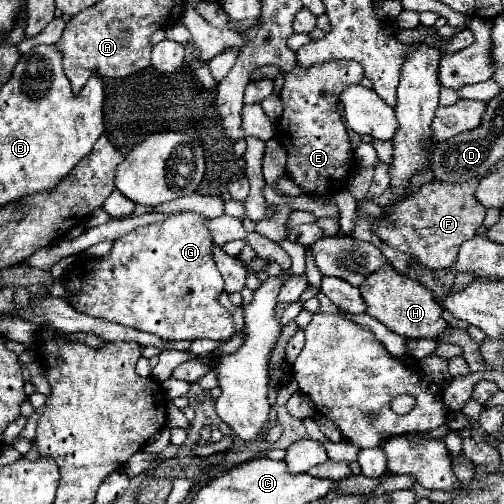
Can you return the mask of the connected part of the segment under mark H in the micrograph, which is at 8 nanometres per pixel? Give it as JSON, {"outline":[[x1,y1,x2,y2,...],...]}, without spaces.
{"outline":[[383,266,377,272,373,272,359,286,359,290,367,304,367,314,377,318,379,322,383,322,395,334,401,334,411,340,417,340,417,338,437,340,449,330,449,324,441,318,441,306,435,300,433,292,429,288,421,286,419,282,415,282,407,276,401,276,391,266]]}

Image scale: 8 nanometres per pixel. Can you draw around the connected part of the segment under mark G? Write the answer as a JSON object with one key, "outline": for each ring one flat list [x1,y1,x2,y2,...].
{"outline":[[191,210,167,216,159,224,141,226,119,240,115,240,111,252,99,260,85,260,65,272,59,280,65,282,67,302,89,316,99,316,123,326,131,326,165,340,227,340,233,336,233,318,219,304,223,292,223,278,213,260,213,236,207,226,209,218]]}

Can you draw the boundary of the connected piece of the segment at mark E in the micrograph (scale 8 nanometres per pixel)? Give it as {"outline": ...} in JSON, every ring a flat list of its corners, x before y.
{"outline":[[329,60,313,66,301,66,295,62,291,70,283,76,283,90,281,90,281,102,283,102,283,116,279,120,277,132,283,148,287,150,287,176,305,192,305,194,335,194,345,188,347,178,353,174,353,162,351,162,351,146,347,138,345,124,341,120,341,114,337,110,339,104,339,92,351,84,359,84,363,78,363,66,355,60]]}

